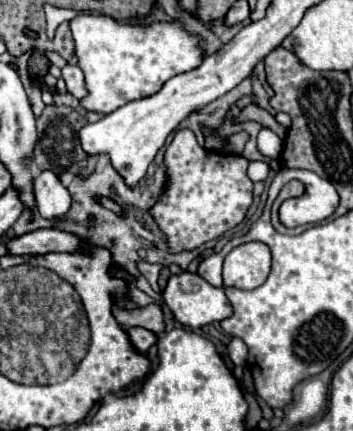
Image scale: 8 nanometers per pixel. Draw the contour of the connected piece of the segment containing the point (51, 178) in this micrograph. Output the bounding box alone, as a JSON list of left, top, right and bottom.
[35,171,71,219]

